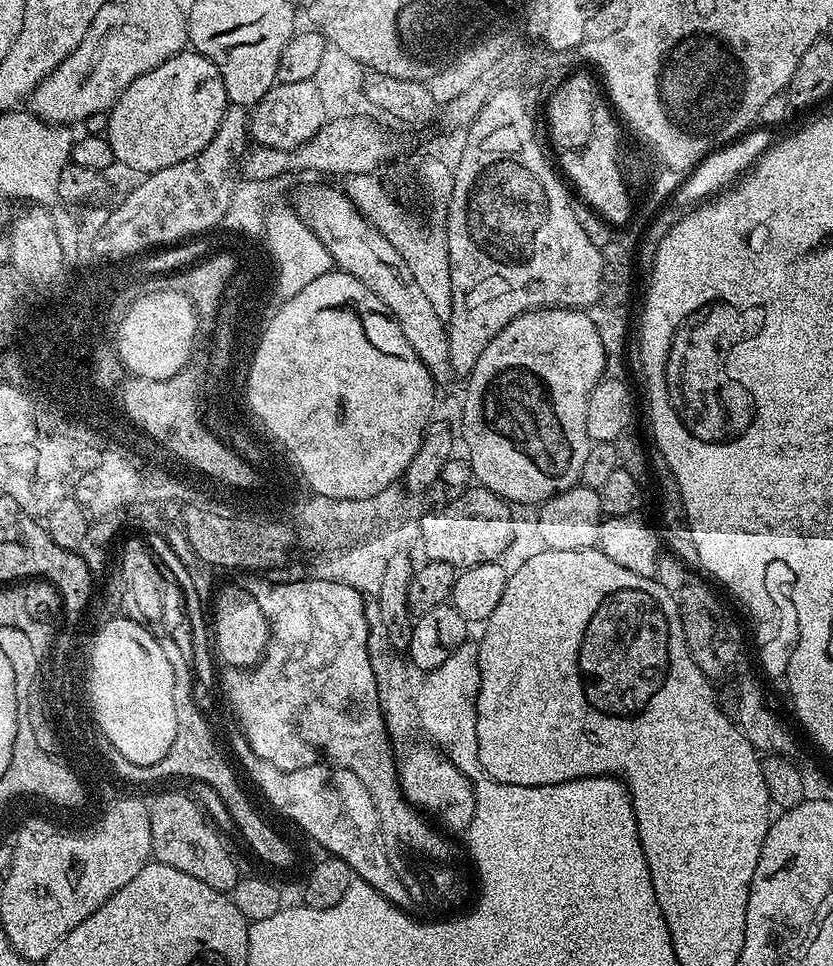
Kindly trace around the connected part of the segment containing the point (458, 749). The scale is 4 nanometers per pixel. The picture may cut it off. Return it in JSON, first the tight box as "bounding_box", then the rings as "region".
{"bounding_box":[414,642,480,773],"region":[[[466,642],[442,662],[424,680],[414,692],[416,718],[420,722],[420,731],[435,747],[447,750],[447,757],[463,772],[471,773],[478,765],[478,740],[476,738],[476,695],[480,685],[478,670],[479,643]]]}

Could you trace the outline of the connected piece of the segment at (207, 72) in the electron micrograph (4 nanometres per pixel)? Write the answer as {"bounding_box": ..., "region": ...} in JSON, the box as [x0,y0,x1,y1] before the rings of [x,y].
{"bounding_box":[106,50,230,174],"region":[[[185,50],[171,56],[162,66],[154,66],[142,78],[134,78],[124,93],[116,99],[108,112],[106,139],[116,155],[116,164],[125,164],[139,174],[157,172],[166,166],[174,166],[194,154],[198,154],[214,138],[222,122],[224,112],[230,106],[222,74],[210,58],[195,50]]]}

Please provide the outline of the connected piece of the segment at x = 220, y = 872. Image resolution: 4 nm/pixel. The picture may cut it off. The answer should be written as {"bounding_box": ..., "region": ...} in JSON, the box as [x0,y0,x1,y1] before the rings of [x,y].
{"bounding_box":[148,792,242,893],"region":[[[164,792],[154,797],[148,804],[148,817],[152,839],[151,859],[155,863],[174,866],[174,870],[182,870],[182,874],[190,874],[190,878],[198,878],[198,882],[206,882],[206,886],[214,886],[214,890],[232,893],[241,878],[242,869],[228,853],[215,826],[204,817],[203,810],[186,793]]]}

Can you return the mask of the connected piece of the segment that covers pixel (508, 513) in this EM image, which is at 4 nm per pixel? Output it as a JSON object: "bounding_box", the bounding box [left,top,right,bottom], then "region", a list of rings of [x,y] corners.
{"bounding_box":[420,486,516,570],"region":[[[473,486],[462,498],[447,501],[437,512],[428,512],[420,520],[420,540],[424,543],[425,557],[438,562],[450,562],[458,570],[473,568],[479,564],[495,564],[500,555],[512,544],[512,535],[516,532],[516,524],[512,521],[513,505],[494,494],[489,488]]]}

